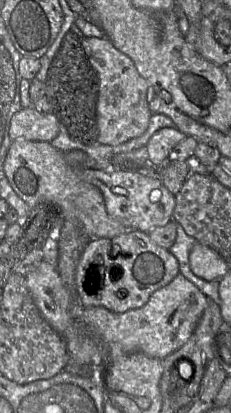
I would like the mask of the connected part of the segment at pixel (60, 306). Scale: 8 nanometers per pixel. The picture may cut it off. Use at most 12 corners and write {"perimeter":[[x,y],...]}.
{"perimeter":[[55,266],[25,276],[73,361],[162,359],[208,302],[179,273],[140,308],[84,307]]}

